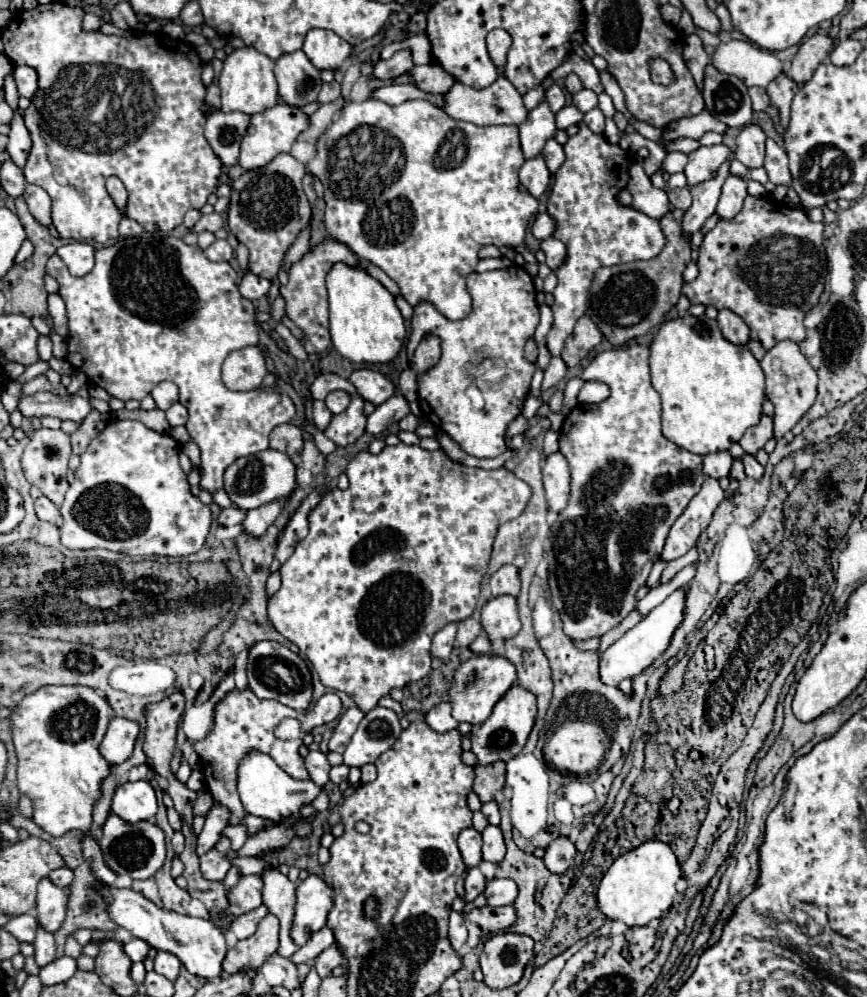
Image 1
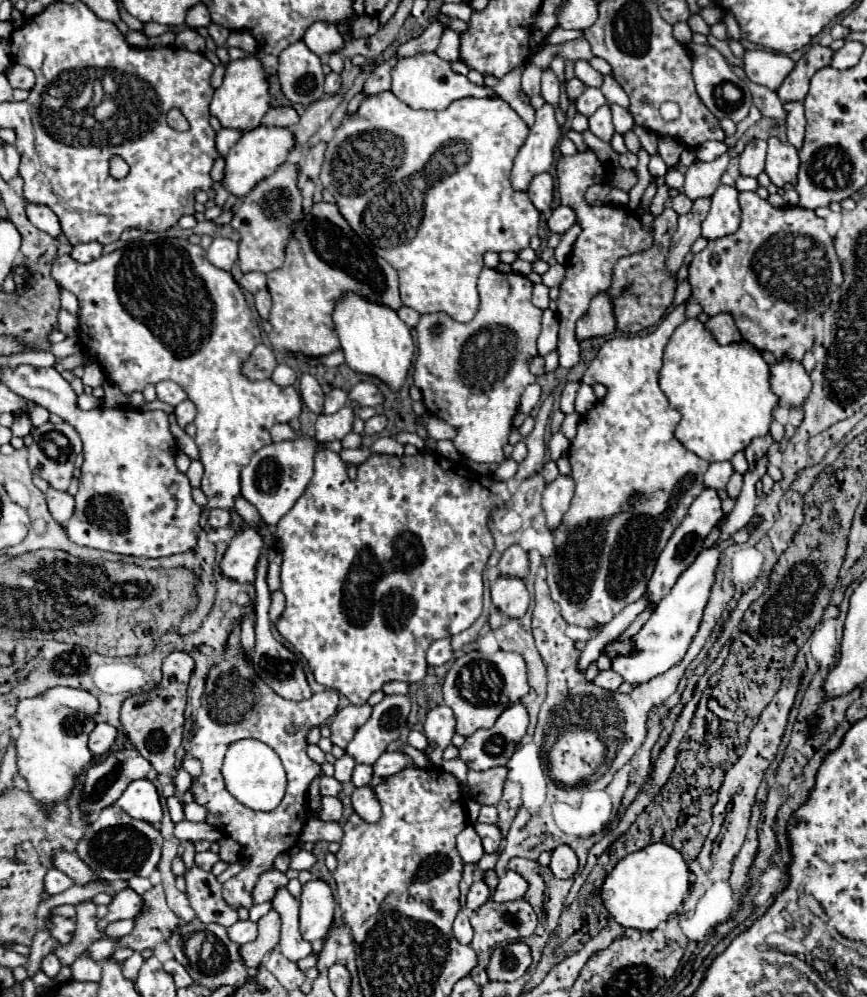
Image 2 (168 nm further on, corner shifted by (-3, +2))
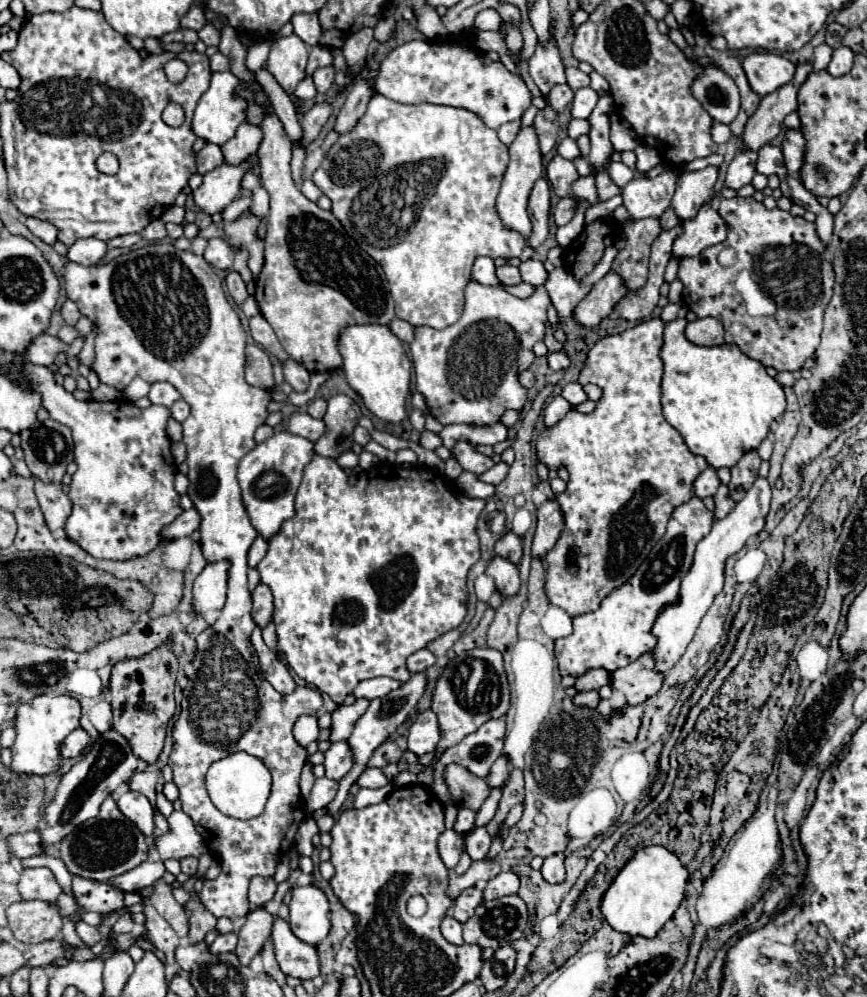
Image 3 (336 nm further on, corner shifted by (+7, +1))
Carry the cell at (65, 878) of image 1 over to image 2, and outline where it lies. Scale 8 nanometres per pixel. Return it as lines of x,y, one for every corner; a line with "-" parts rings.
49,868
47,870
45,882
43,882
43,890
47,894
53,896
53,894
59,894
59,892
65,892
71,886
73,886
73,880
67,874
63,874
61,870
57,870
57,868

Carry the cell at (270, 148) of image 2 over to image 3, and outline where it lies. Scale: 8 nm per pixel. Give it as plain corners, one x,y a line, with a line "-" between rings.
251,157
243,159
239,165
221,163
217,169
209,171
203,177
199,189
193,191
193,199
197,209
213,215
221,213
237,195
241,193
243,175
255,169
255,161

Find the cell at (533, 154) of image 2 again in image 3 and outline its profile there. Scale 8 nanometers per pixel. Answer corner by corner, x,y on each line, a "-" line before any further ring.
527,125
519,131
517,139
509,145
509,165
501,183
501,191
497,197
497,211
503,223
507,227
519,231
523,237
531,233
531,221
527,215
527,195
533,187
533,183
543,175
543,159
541,159
541,149
539,149
539,137
533,125

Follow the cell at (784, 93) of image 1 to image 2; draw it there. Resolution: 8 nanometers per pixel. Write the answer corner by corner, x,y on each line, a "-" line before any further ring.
787,102
785,104
787,110
787,138
789,144
793,144
797,150
801,150
803,146
803,138
805,138
805,114
803,114
803,104
801,102

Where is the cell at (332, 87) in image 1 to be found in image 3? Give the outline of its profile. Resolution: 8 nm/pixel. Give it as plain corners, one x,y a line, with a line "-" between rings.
321,67
313,73
313,81
317,87
317,93
325,93
331,89
333,85
333,77
335,77
335,69
333,67

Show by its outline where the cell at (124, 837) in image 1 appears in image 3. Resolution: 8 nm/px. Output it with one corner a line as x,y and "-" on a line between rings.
107,797
101,805
99,817
91,819
89,823
83,823
77,827
71,835
67,835
61,841
59,857
63,859
65,867
83,879
93,879
93,881
105,881
117,875
123,875
149,857
149,841
147,837
119,811
115,801

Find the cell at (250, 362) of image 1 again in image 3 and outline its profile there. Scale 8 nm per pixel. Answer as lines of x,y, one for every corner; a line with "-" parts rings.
247,345
247,363
245,363
245,379
249,385
273,389
273,369
267,353
257,345

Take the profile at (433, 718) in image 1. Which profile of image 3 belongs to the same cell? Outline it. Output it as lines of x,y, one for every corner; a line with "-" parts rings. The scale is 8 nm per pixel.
427,709
411,725
407,747
415,755
425,755
429,751
435,751
437,741
439,741
439,721
437,721
437,715
431,709

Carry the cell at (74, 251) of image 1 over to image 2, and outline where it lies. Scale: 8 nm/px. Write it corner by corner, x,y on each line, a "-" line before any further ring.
99,242
77,244
77,246
73,246
73,252
71,252
71,256
73,256
77,262
91,262
91,260
99,258
101,254
103,254
103,244
99,244

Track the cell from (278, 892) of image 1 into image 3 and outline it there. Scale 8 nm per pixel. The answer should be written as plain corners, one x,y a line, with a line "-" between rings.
275,915
271,939
275,945
277,963
285,975
297,977
301,981
319,977
317,949
313,945
307,945
301,939
297,939
291,933
289,923
283,917

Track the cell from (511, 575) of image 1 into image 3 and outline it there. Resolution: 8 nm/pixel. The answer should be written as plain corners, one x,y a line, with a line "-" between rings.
505,533
497,543
495,543
495,555
511,561
513,565
517,565
521,561
521,537
517,537
515,533

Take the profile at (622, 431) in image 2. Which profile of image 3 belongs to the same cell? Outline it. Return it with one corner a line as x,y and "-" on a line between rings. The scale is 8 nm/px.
657,317
623,333
599,339
591,347
579,375
581,385
595,383
603,387
603,397
599,399
595,411
583,414
572,408
567,417
563,417
555,427
545,429
537,439
539,459
549,469
565,465
569,471
567,489
557,495
565,517
565,527
555,547
545,555
549,563
545,595
551,605
561,607
569,617
595,611
613,589
631,579
653,545
665,535
675,507
687,503
695,495
693,481
697,475
709,467
703,457
693,455
687,449
683,437
665,421
661,413
659,383
663,363
659,359
659,349
663,345
663,327
665,323

